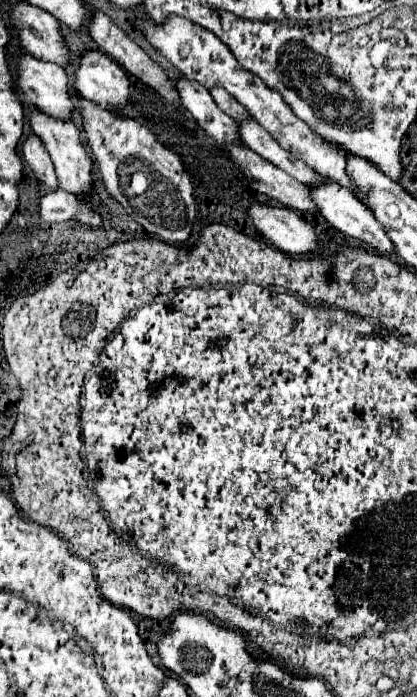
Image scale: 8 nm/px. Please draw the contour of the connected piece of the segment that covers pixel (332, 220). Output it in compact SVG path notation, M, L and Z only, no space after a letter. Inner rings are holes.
M325 180L325 186L319 186L317 190L311 190L313 194L313 200L317 202L319 210L321 210L321 216L339 232L351 236L351 238L357 238L369 246L373 246L379 254L393 254L395 252L395 244L387 238L383 226L373 218L373 212L363 204L359 202L349 190L345 190L343 186L337 186L333 180Z

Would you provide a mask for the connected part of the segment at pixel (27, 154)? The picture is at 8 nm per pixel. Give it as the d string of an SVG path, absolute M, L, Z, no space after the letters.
M29 136L23 144L23 158L25 162L33 168L35 176L45 182L51 190L55 190L59 186L57 176L55 176L55 168L53 162L49 158L49 152L45 148L45 144L41 142L39 136Z

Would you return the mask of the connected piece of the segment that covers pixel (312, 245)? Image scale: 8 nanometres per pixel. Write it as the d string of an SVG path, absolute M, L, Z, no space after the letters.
M255 202L247 216L269 242L287 254L311 254L319 246L315 228L295 210Z

